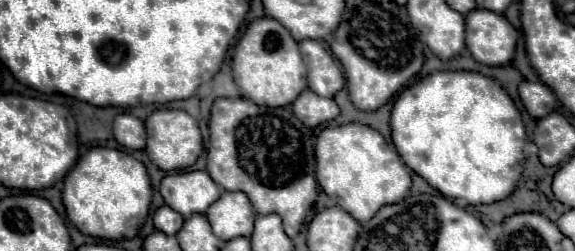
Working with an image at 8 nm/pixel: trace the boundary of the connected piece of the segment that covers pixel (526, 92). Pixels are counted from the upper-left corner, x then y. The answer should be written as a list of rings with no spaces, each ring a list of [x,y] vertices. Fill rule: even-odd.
[[[522,81],[520,87],[518,87],[518,91],[520,91],[520,99],[522,99],[526,111],[534,119],[542,119],[544,115],[548,115],[548,113],[554,111],[556,95],[542,81],[536,81],[536,83]]]

